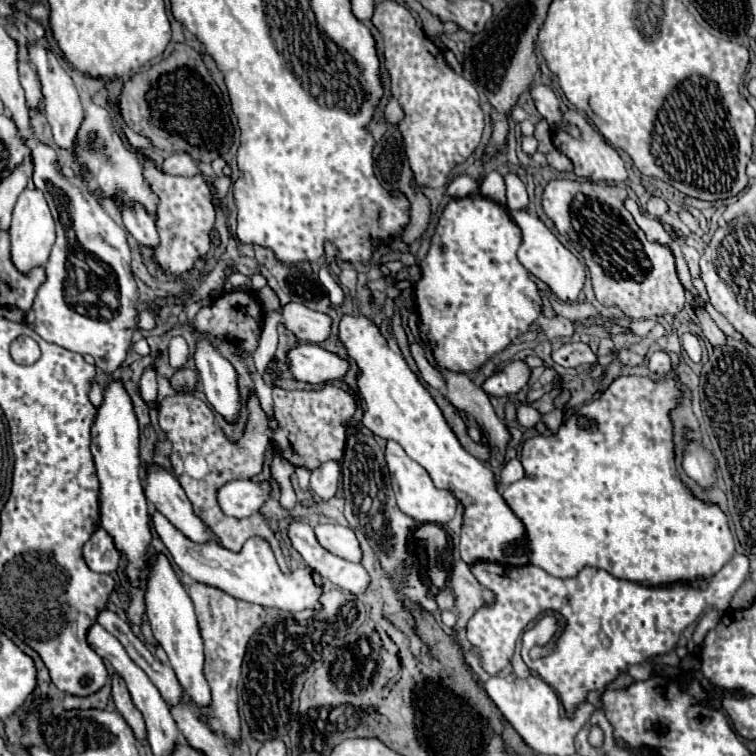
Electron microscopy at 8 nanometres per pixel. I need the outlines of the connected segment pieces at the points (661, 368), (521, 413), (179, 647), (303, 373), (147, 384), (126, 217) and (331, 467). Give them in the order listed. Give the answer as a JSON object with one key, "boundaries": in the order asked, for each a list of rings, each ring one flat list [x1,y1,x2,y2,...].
{"boundaries":[[[655,351,651,357,649,357,649,369,653,373,659,373,659,375,667,375,671,371,671,359,665,351]],[[521,405,517,411,517,419,525,429,531,429,541,421,541,413,531,405]],[[157,555,149,567,147,575,147,593,145,593,145,603,147,603,147,617,153,629,153,635,157,643,165,649,169,663,177,675,177,681,181,683,183,691,191,699,191,703,199,709,211,705,211,689,207,685,207,679,203,675,203,639,199,635,197,627,197,617,193,611,193,603,185,591,185,587,179,583,175,571,171,569,169,561,165,555]],[[315,343,293,345,287,351,287,365,297,381,307,383,327,383,333,379,341,379,349,369,347,361]],[[151,367,145,369,141,381,139,381,139,393,141,393,141,399,151,407,151,409,157,409,159,403,157,403,157,379,155,379,155,371]],[[119,207,121,209,121,215,123,215,123,223,125,223,125,227,127,227,127,231,143,245,143,247,147,247,147,249,155,249,157,245,159,245,159,235,157,235,157,227,155,227,155,223,153,223,153,219,143,211,143,207,135,207,135,211,123,211,123,207]],[[325,461,321,467,311,471,311,489,323,499,331,499,337,491,339,485,339,475,341,475,341,467,339,461]]]}

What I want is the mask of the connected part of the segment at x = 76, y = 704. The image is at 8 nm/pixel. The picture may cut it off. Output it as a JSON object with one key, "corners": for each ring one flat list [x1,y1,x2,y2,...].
{"corners":[[107,683,105,687,101,687,97,693,89,695,89,697,65,695,63,707,65,707,65,709,105,709,109,695,111,695,111,685]]}

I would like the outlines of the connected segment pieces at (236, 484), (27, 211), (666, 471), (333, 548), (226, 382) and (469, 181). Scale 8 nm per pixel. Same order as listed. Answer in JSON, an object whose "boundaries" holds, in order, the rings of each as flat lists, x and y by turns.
{"boundaries":[[[229,481,217,491,217,503,225,515,249,517,259,511,259,507,269,497,269,483,253,481]],[[25,189,13,209,13,221,9,227,9,241,11,241,11,261,17,267,19,273,27,275,35,267,43,267,49,259,51,247,55,243,55,223,51,217,51,211,47,207,47,201,39,191]],[[619,377,611,383,611,387,601,393,591,403,585,403,581,409,577,409,565,423,559,427,555,435,537,435,531,439,523,441,521,447,521,463,525,469,525,477,509,485,507,489,501,491,505,503,511,507,511,511,521,519,525,527,525,543,521,547,515,547,515,553,521,555,527,551,529,563,545,569,549,575,559,577,559,579,569,579,575,577,583,567,599,567,615,575,617,579,627,579,627,581,637,581,637,583,675,583,675,581,691,581,691,583,703,583,699,579,705,579,707,575,715,575,735,553,735,541,727,525,725,513,717,505,707,505,699,499,695,499,687,487,681,483,679,473,675,469,675,459,673,459,673,433,671,433,671,421,669,421,669,411,679,403,679,389,675,387,673,379,665,381,651,381,647,377]],[[319,523,319,525,315,525,313,531,323,549,331,551,333,555,337,555,341,559,353,561,353,563,361,561,359,541,349,527,341,527,341,525,333,525,333,523]],[[199,339,193,353,201,385,211,407,227,421,237,423,241,415,241,395,235,367,213,347,209,339]],[[461,175,461,177,455,177,451,181,451,185,447,187,447,193,449,193,449,197,471,195,471,193,479,191,479,183,481,183,481,179,475,179,475,177,469,177,469,175]]]}

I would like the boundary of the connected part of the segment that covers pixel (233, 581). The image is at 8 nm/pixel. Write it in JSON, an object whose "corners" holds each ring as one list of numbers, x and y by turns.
{"corners":[[153,511,153,525,155,525,155,531,159,533,161,541,173,555,175,563,193,581,217,587,235,599,255,603,261,607,275,607,281,611,303,611,307,607,319,607,319,595,323,593,321,575,309,567,283,575,275,561,271,547,267,547,267,543,263,543,263,539,251,537,245,543,241,553,233,553,233,551,225,549,223,545,219,545,217,541,207,543,207,547,199,547,197,543,183,539,183,535,179,535,179,531,171,523,167,523,167,519,159,511]]}

